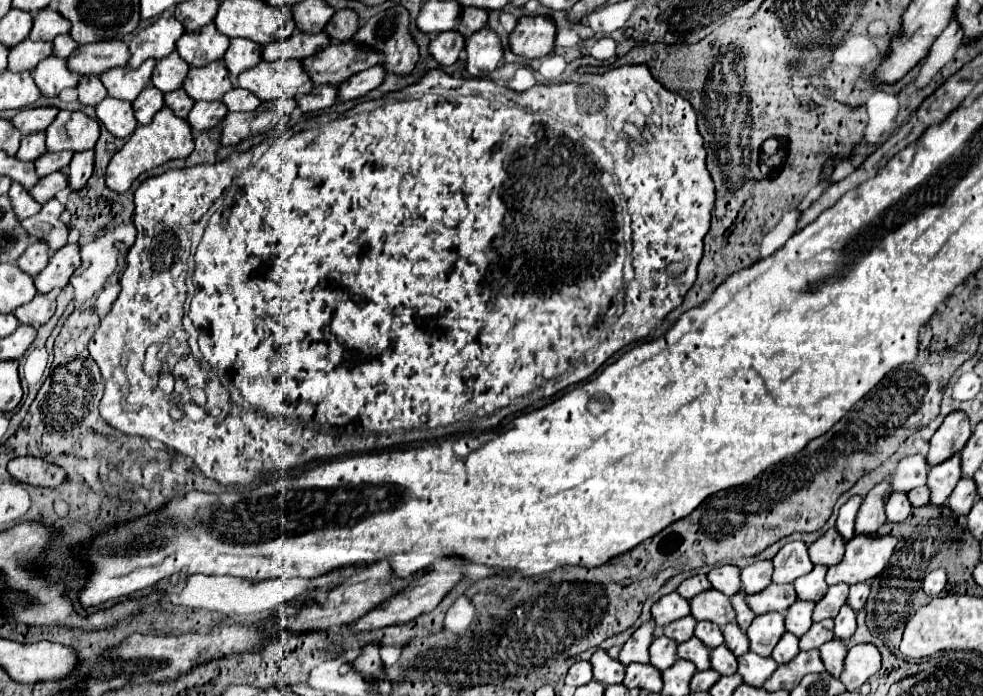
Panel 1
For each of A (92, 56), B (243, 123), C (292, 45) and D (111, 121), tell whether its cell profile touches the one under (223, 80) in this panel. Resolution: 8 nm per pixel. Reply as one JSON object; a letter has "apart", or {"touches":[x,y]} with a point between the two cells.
{"A":"apart","B":"apart","C":"apart","D":"apart"}

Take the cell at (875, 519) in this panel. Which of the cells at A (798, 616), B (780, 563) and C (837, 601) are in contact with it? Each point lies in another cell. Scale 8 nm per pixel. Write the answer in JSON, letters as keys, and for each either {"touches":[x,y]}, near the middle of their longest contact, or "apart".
{"A":"apart","B":"apart","C":"apart"}

